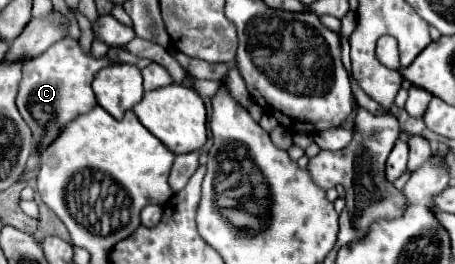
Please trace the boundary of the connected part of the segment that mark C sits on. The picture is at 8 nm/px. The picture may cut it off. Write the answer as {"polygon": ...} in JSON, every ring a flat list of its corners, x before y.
{"polygon":[[70,36,58,40,40,56,24,62,16,106,24,122,30,126,34,146,40,152,46,150,58,138,60,130,68,122,72,122,80,114,90,112,96,106,96,98,90,84,94,80,94,74,110,64,114,64,114,60,110,60,108,56,94,58,90,52,84,52,80,44]]}

